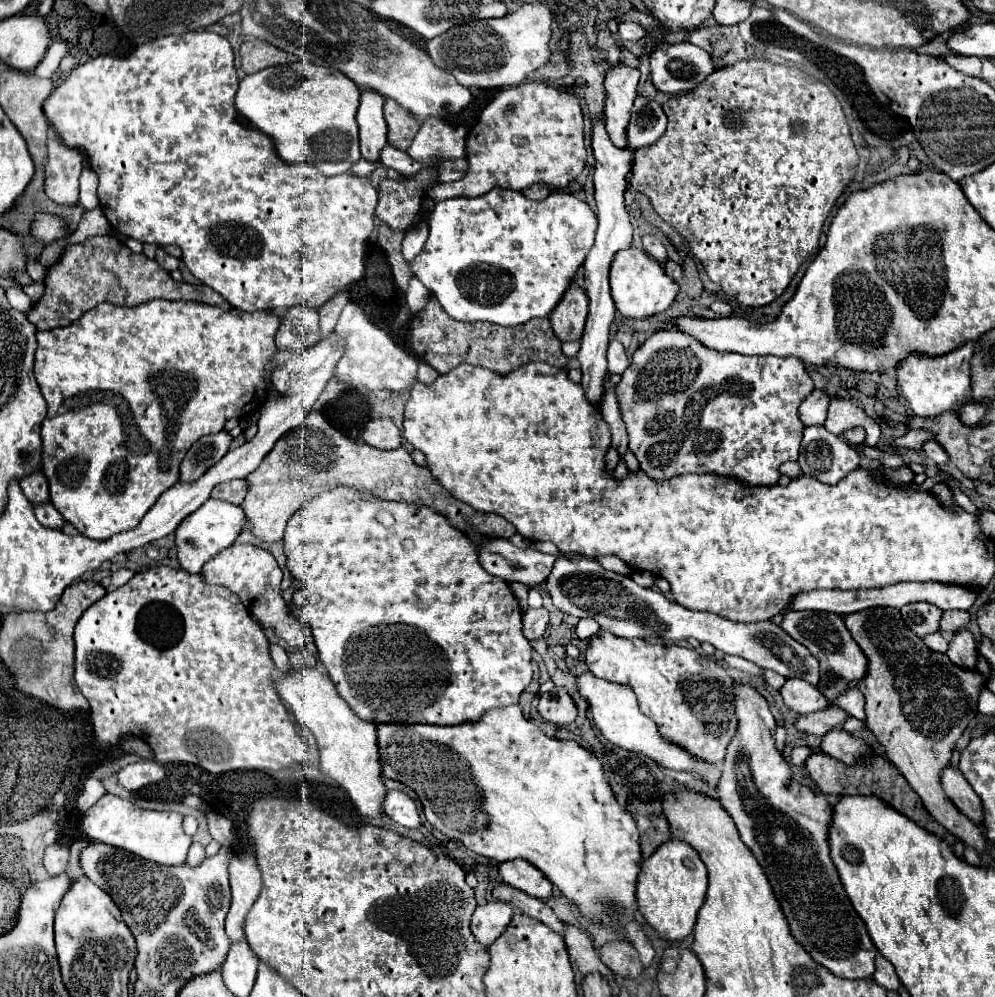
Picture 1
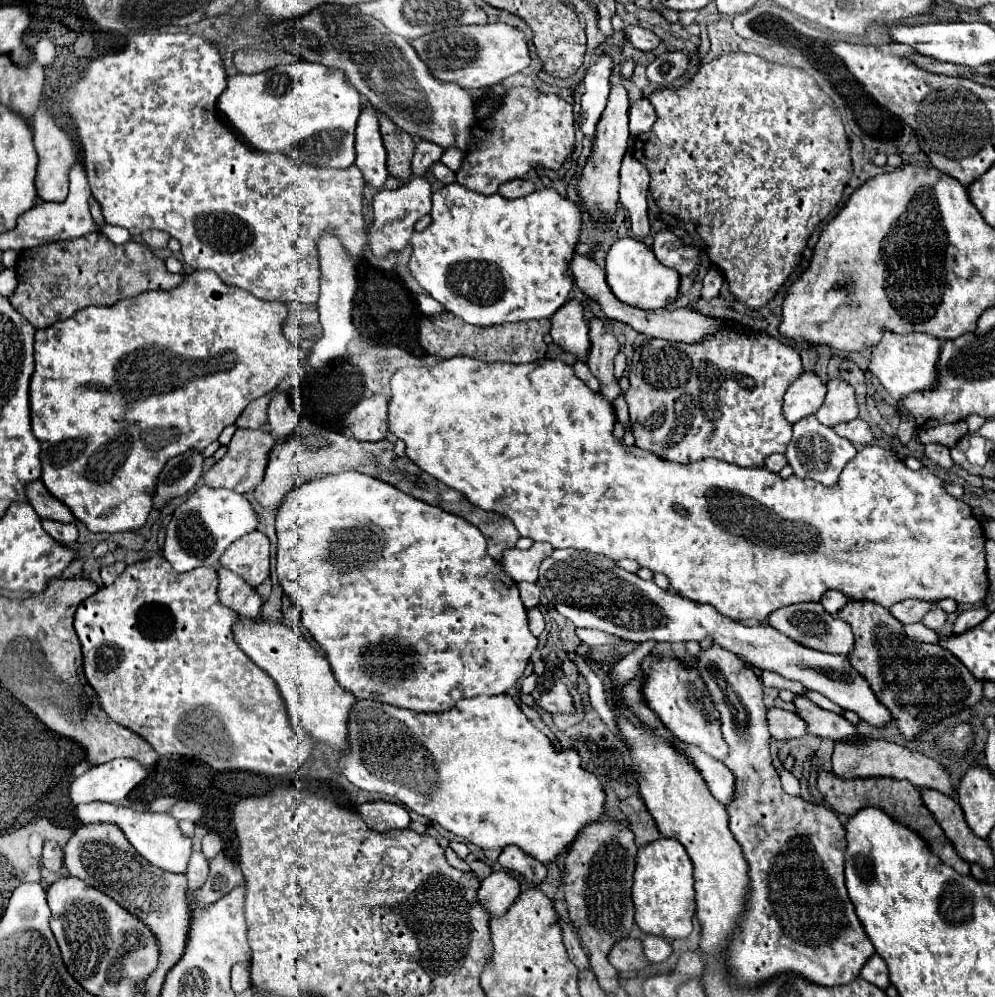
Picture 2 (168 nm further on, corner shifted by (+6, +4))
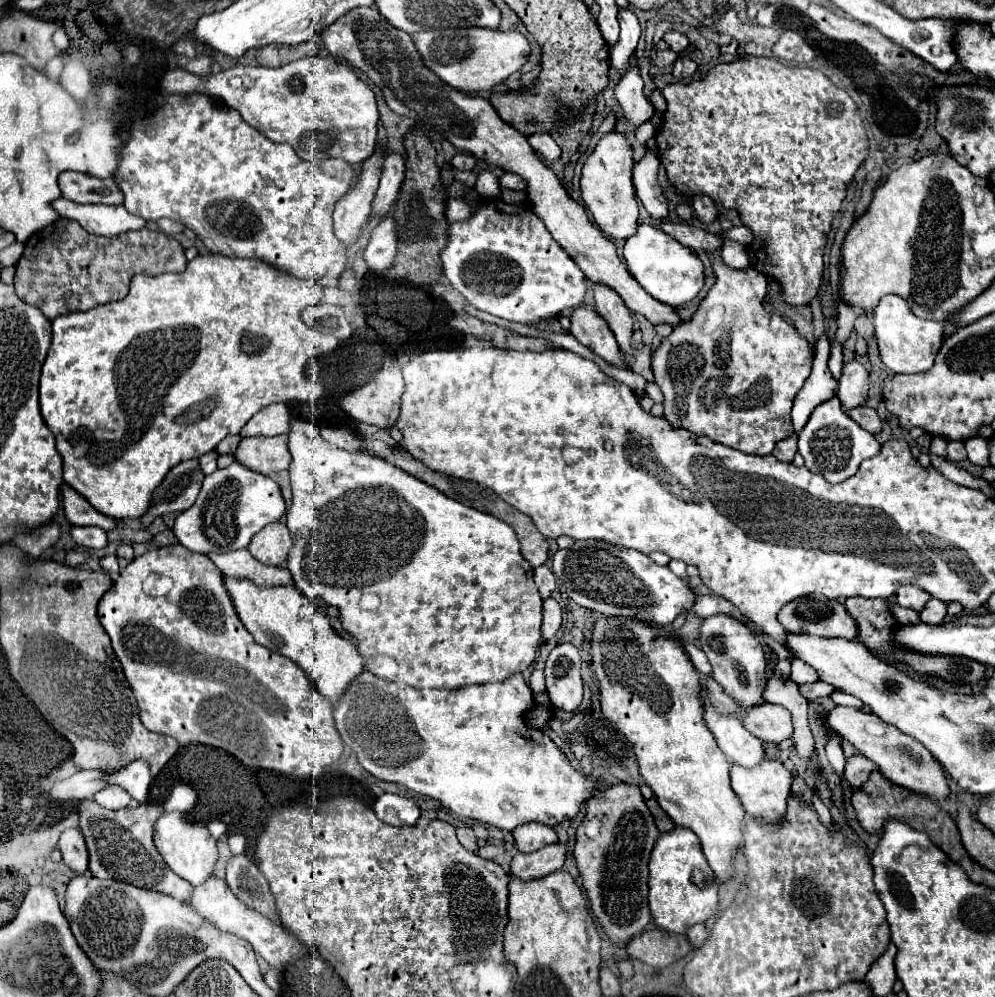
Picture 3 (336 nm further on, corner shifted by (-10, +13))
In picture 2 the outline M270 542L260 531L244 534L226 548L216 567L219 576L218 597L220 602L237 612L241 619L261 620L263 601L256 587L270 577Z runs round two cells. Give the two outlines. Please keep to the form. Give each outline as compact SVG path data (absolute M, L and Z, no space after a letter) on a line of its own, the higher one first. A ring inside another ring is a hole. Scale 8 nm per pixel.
M255 530L232 542L220 556L218 566L234 572L256 589L270 577L269 554L269 539Z
M216 567L219 576L218 597L220 602L237 612L241 619L261 620L263 601L256 589L227 568Z

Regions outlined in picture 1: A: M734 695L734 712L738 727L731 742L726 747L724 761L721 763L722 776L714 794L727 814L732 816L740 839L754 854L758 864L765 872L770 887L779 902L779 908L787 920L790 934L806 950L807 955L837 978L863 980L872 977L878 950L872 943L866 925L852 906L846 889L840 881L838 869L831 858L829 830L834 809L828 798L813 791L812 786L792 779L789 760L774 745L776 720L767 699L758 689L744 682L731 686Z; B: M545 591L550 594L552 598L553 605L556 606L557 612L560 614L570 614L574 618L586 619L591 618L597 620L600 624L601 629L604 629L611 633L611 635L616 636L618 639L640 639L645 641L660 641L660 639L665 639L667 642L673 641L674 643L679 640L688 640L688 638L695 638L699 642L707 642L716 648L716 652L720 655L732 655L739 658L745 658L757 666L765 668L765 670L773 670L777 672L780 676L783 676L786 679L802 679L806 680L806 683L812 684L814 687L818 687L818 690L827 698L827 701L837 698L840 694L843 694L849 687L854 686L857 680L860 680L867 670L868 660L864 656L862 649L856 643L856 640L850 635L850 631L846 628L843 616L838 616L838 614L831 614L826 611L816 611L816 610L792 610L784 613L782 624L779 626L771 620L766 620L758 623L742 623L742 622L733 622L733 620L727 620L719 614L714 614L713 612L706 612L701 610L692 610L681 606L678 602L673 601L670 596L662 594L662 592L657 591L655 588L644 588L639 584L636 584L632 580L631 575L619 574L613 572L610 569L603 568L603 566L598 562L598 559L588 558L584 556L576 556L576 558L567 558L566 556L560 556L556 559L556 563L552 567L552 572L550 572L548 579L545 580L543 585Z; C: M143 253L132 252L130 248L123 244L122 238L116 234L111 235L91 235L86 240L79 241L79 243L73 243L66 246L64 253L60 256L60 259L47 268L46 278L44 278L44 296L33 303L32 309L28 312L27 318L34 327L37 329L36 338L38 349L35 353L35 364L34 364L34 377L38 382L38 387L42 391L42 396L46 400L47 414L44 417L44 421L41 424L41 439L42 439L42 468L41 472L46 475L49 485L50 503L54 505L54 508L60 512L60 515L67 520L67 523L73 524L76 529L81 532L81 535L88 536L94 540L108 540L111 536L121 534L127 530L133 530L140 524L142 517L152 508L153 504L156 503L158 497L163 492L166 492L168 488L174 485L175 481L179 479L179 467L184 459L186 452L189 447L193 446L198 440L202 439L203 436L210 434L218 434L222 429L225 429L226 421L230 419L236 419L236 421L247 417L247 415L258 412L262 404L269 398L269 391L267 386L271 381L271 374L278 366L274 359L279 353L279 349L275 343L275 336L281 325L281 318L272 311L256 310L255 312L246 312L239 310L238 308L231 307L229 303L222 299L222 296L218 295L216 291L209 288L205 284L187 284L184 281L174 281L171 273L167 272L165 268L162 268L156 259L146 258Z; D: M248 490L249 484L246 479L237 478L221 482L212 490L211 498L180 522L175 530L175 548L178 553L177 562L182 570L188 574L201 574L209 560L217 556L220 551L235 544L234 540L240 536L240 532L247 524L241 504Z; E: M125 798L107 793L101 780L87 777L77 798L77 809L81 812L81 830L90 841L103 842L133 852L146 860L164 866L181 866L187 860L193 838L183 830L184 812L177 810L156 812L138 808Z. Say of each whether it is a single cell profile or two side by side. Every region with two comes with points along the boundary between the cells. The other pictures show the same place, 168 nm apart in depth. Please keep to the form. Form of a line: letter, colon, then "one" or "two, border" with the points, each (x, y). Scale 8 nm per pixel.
A: one
B: two, border (780, 625), (818, 661), (818, 667), (821, 672), (817, 686)
C: two, border (230, 308), (186, 299), (156, 298), (132, 306), (102, 302), (72, 323), (37, 331)
D: two, border (211, 497), (226, 501), (240, 505)
E: two, border (107, 793), (94, 804), (81, 813)

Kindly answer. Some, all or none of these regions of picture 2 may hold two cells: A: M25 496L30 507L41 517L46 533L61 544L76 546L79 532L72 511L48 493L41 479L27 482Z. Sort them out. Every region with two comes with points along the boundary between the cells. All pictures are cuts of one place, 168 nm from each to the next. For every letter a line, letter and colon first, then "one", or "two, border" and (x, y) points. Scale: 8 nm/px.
A: two, border (41, 519), (48, 517), (58, 521), (75, 523)

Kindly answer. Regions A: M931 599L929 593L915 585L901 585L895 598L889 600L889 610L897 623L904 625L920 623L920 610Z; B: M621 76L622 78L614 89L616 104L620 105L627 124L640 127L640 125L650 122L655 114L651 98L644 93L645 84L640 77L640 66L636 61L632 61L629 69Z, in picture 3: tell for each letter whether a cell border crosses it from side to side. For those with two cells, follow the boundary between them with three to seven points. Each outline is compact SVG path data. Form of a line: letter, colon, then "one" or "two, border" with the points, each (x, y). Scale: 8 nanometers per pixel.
A: two, border (894, 598), (902, 606), (919, 611)
B: one

